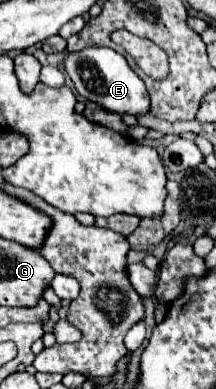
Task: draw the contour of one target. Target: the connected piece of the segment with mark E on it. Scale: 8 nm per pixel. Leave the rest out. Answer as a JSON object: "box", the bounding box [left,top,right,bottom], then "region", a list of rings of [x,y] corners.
{"box":[66,48,150,116],"region":[[[88,48],[82,52],[68,52],[66,60],[66,74],[74,82],[78,94],[86,100],[96,102],[100,108],[116,114],[132,114],[142,116],[150,110],[150,98],[144,82],[132,72],[126,58],[112,48]]]}

